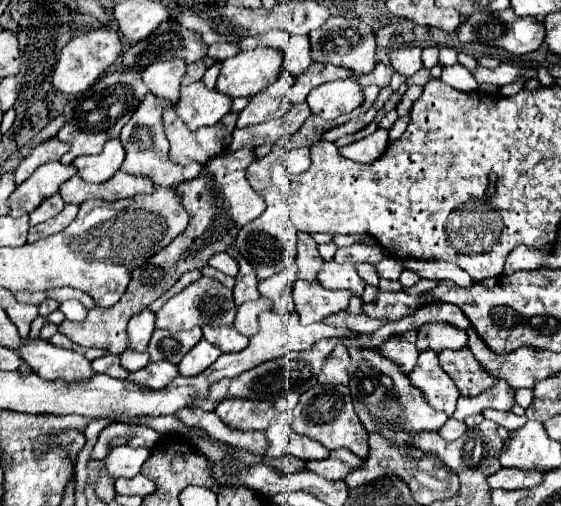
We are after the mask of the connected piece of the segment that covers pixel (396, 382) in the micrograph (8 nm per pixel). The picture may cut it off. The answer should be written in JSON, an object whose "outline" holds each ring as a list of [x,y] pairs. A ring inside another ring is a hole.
{"outline":[[[349,349],[351,367],[349,367],[349,389],[355,405],[355,413],[361,419],[367,433],[379,433],[395,445],[411,445],[407,433],[439,431],[449,419],[445,413],[439,413],[429,407],[429,403],[421,397],[421,391],[409,383],[409,377],[401,373],[401,369],[389,359],[381,357],[377,349]]]}

